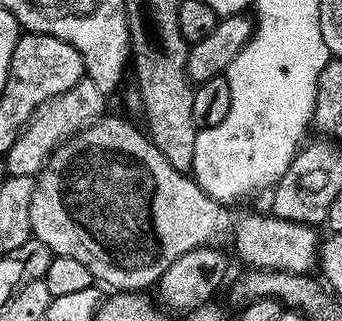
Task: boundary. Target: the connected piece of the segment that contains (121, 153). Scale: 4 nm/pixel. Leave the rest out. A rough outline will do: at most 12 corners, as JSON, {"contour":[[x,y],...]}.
{"contour":[[124,116],[61,142],[31,234],[145,291],[189,251],[312,274],[318,230],[215,200]]}

